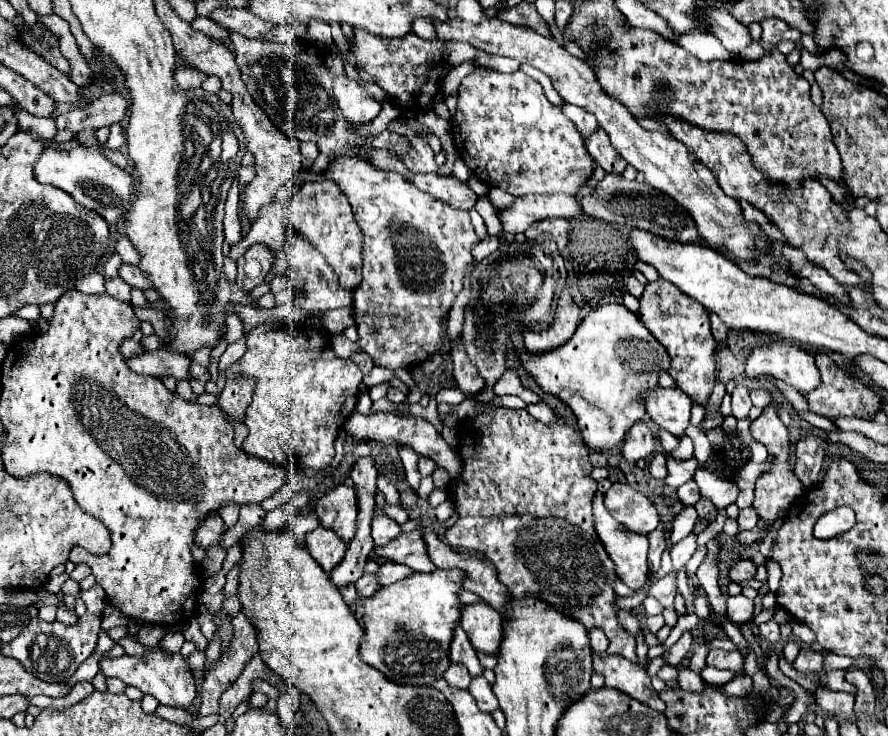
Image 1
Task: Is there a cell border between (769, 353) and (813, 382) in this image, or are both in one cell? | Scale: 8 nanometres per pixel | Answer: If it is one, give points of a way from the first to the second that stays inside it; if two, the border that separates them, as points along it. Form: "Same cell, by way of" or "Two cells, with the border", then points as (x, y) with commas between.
Same cell, by way of (805, 378)

